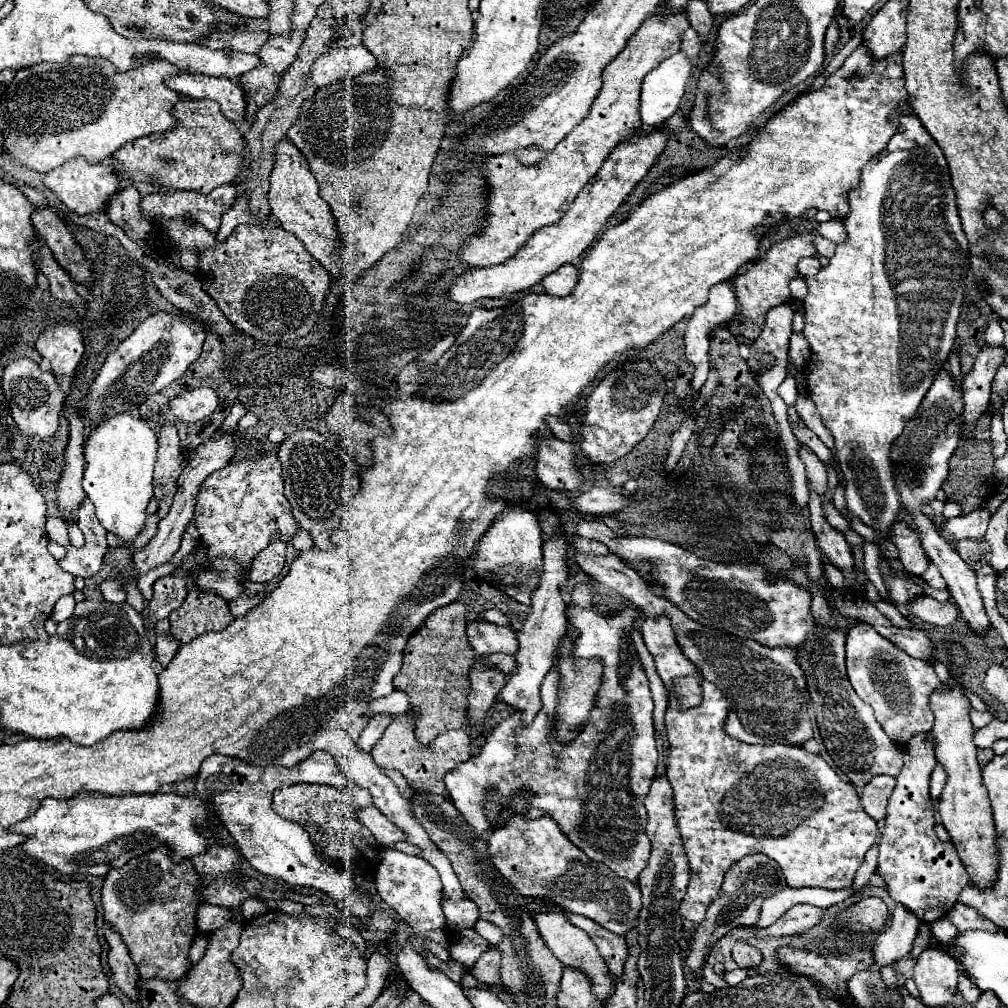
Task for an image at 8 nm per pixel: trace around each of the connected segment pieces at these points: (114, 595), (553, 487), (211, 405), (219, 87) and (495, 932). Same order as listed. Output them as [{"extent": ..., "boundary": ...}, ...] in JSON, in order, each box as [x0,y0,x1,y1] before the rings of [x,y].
[{"extent":[100,579,126,603],"boundary":[[[108,579],[100,585],[102,595],[106,597],[106,601],[110,603],[124,603],[126,601],[126,593],[122,589],[122,581],[120,579]]]},{"extent":[534,437,582,491],"boundary":[[[534,437],[538,445],[536,477],[550,491],[570,491],[582,483],[576,467],[576,447],[556,437]]]},{"extent":[170,387,218,425],"boundary":[[[200,387],[174,397],[170,401],[170,411],[180,423],[192,425],[208,417],[216,409],[216,405],[218,405],[216,391],[208,387]]]},{"extent":[166,73,246,121],"boundary":[[[180,73],[166,77],[166,85],[172,91],[182,93],[190,99],[214,99],[228,121],[244,119],[244,111],[246,111],[244,91],[232,79]]]},{"extent":[474,921,502,945],"boundary":[[[478,921],[476,925],[474,925],[474,931],[480,935],[480,937],[484,937],[490,945],[498,945],[500,941],[502,941],[502,931],[496,927],[496,925],[492,925],[492,923],[488,923],[488,921]]]}]

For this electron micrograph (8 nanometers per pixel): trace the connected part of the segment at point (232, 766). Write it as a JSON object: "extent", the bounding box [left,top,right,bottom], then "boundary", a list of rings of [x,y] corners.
{"extent":[196,751,356,901],"boundary":[[[316,751],[304,763],[284,767],[284,775],[276,767],[254,767],[240,759],[212,755],[200,765],[196,775],[196,793],[202,801],[214,805],[220,821],[256,871],[278,877],[290,885],[324,891],[334,901],[344,901],[356,887],[352,875],[344,869],[328,865],[328,861],[316,853],[308,833],[298,823],[288,821],[272,811],[274,789],[290,783],[316,783],[332,787],[350,785],[350,781],[336,769],[334,759],[322,751]]]}

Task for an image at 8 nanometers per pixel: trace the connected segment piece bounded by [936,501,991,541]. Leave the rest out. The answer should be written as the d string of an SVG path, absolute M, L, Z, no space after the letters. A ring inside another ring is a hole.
M984 501L984 505L968 515L960 515L948 519L942 527L936 525L936 531L940 531L941 536L947 541L959 541L962 539L980 539L987 531L991 515L989 502Z

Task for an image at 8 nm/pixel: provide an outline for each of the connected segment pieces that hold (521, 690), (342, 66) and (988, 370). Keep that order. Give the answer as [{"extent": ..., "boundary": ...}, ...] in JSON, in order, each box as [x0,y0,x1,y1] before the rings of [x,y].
[{"extent":[498,533,568,727],"boundary":[[[560,533],[554,537],[548,537],[544,541],[544,573],[540,579],[538,589],[532,593],[532,611],[524,621],[522,631],[516,635],[518,637],[518,651],[516,651],[516,669],[508,677],[504,689],[498,693],[500,701],[506,705],[512,705],[514,711],[522,713],[522,725],[528,727],[532,719],[536,717],[538,709],[542,707],[540,701],[540,685],[546,677],[546,673],[554,665],[554,649],[558,639],[566,633],[568,621],[566,621],[566,603],[560,595],[560,583],[568,579],[568,561],[564,555],[568,553],[568,543]]]},{"extent":[310,45,378,87],"boundary":[[[356,45],[356,47],[332,49],[322,57],[318,57],[310,67],[310,79],[316,87],[326,87],[336,79],[348,75],[360,75],[374,69],[378,69],[378,63],[372,57],[372,53],[364,49],[364,45]]]},{"extent":[962,345,1004,433],"boundary":[[[984,345],[976,357],[974,369],[964,377],[964,413],[962,413],[962,433],[974,429],[976,419],[990,405],[990,381],[996,375],[996,369],[1004,363],[1002,345]]]}]

